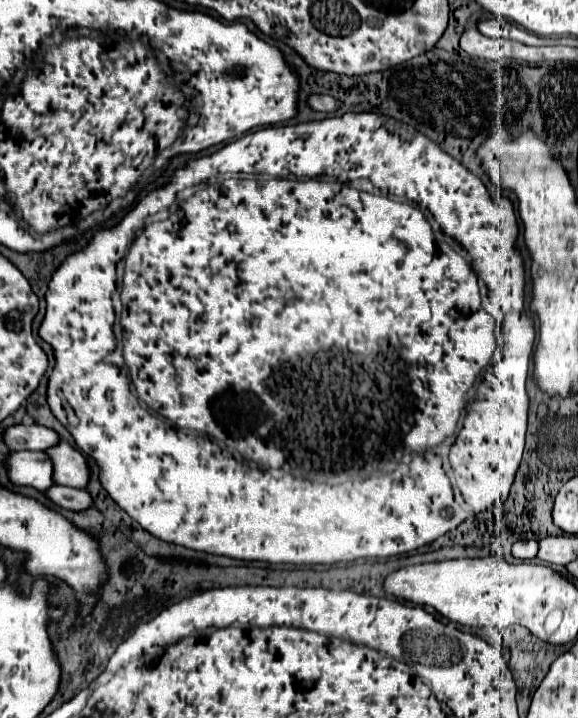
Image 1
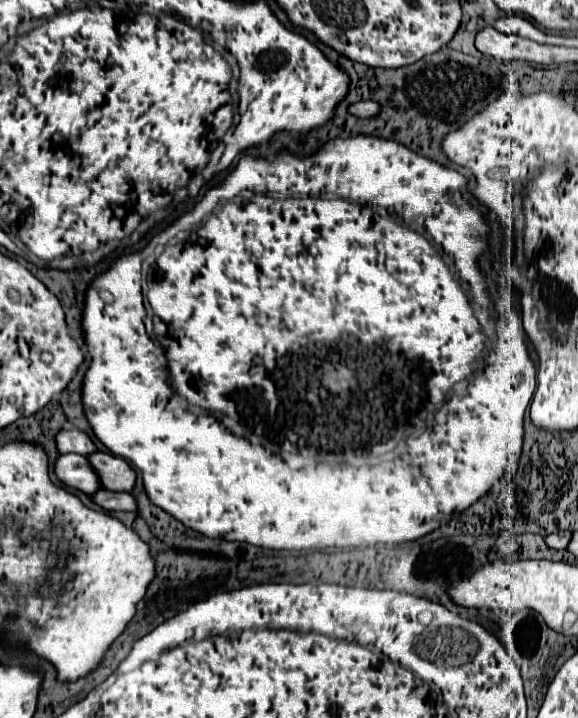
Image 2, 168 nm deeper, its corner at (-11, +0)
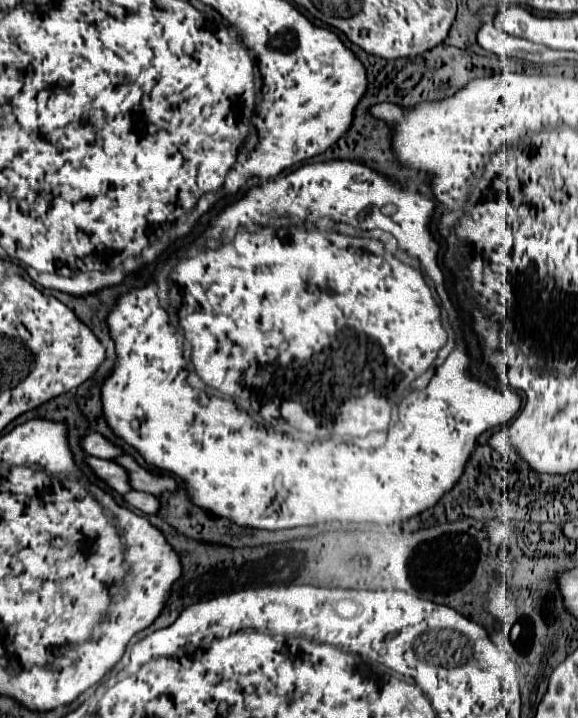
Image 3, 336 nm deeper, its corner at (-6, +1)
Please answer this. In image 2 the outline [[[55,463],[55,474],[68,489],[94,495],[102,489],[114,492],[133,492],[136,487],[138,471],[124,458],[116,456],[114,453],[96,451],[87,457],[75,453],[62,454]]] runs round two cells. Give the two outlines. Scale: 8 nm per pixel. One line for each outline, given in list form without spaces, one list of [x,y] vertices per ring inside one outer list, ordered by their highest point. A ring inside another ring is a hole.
[[[94,452],[87,456],[101,479],[103,489],[114,492],[133,492],[138,471],[128,461],[114,453]]]
[[[75,453],[62,454],[55,463],[55,474],[65,488],[80,490],[89,495],[102,491],[99,474],[86,456]]]

